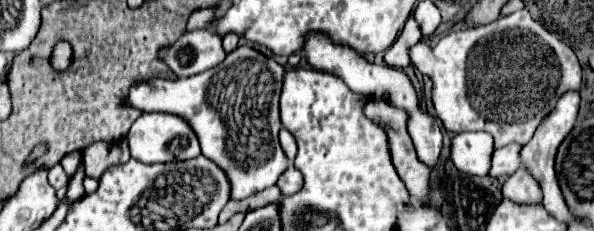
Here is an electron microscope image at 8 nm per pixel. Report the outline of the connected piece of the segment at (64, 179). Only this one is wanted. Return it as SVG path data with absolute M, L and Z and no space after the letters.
M56 164L56 166L50 170L50 178L52 178L54 190L62 190L62 188L66 188L66 184L68 184L68 176L66 176L66 172L62 170L60 164Z

